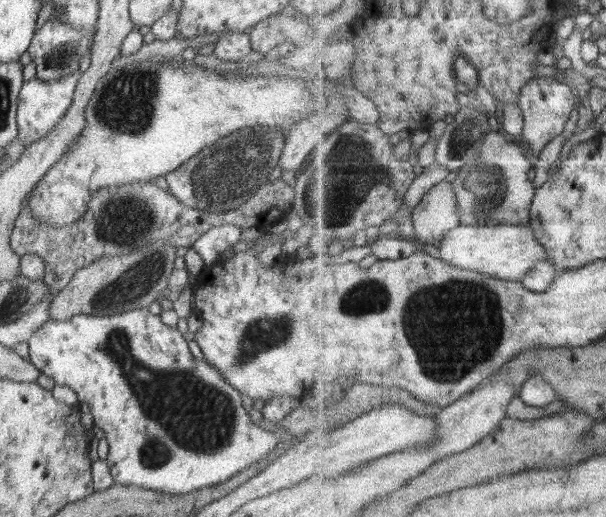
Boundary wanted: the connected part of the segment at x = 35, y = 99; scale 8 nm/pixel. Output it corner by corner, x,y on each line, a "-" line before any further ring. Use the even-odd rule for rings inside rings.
77,70
71,73
71,76
57,81
41,81
34,78
28,82
23,82
17,100
17,140
25,146
29,146
29,144
37,141
55,128
55,125
65,116
67,109
73,103
73,93
75,93
75,86
79,81
79,77
81,77
81,73

